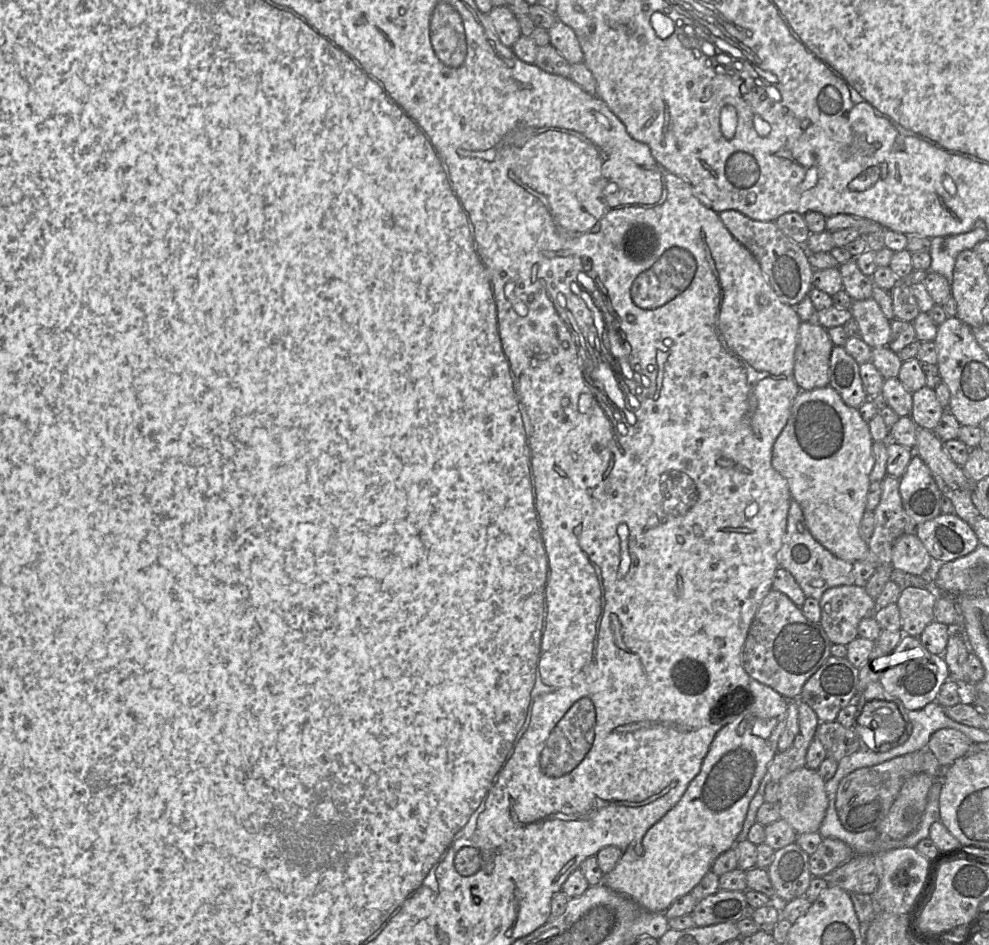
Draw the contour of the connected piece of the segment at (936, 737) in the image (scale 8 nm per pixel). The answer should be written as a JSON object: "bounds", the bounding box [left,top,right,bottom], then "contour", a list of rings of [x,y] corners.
{"bounds":[927,728,973,767],"contour":[[[942,728],[931,735],[927,749],[934,754],[943,767],[948,767],[956,759],[970,752],[973,744],[971,739],[961,731]]]}

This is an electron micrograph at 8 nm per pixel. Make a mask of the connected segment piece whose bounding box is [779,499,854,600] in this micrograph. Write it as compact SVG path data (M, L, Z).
M794 499L790 502L786 532L783 537L782 546L779 550L779 564L780 567L786 569L792 574L796 582L803 590L805 596L809 598L820 600L823 593L829 588L854 584L852 574L853 563L836 557L829 550L823 547L816 539L814 539L808 530L802 509Z

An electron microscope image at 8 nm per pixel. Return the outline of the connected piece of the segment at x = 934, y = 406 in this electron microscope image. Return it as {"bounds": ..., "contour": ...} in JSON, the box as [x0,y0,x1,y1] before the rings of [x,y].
{"bounds":[911,387,946,431],"contour":[[[922,387],[912,393],[911,419],[917,427],[934,431],[946,410],[940,405],[935,390]]]}

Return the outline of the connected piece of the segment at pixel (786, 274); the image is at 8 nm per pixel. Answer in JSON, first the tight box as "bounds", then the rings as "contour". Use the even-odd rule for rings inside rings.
{"bounds":[718,210,815,307],"contour":[[[737,210],[718,213],[720,219],[733,235],[758,261],[760,268],[781,302],[795,307],[809,293],[815,269],[808,261],[804,245],[797,244],[787,237],[775,221],[759,221],[749,218]]]}

